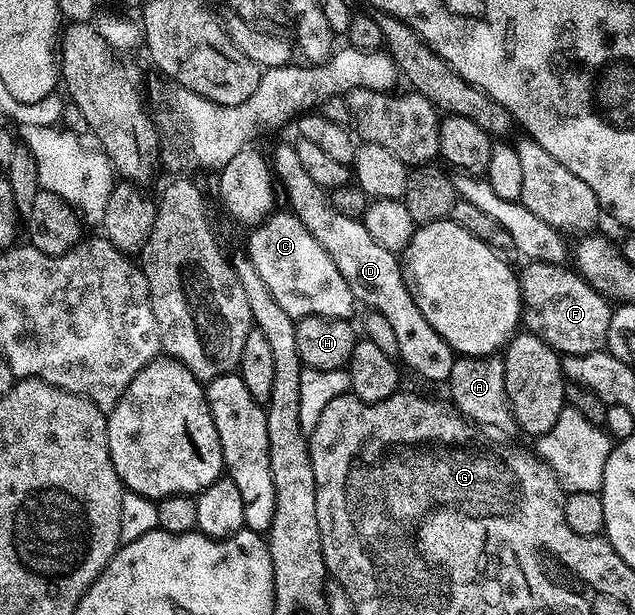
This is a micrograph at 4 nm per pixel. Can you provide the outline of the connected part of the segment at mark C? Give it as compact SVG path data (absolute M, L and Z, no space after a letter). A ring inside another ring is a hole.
M289 210L280 211L267 215L256 229L251 230L254 232L250 235L248 246L252 265L256 265L264 285L268 285L268 293L272 293L280 309L296 321L309 315L350 319L356 308L356 300L352 289L348 289L348 281L340 277L340 269L336 269L324 245L320 245L320 241L304 229L299 219Z

